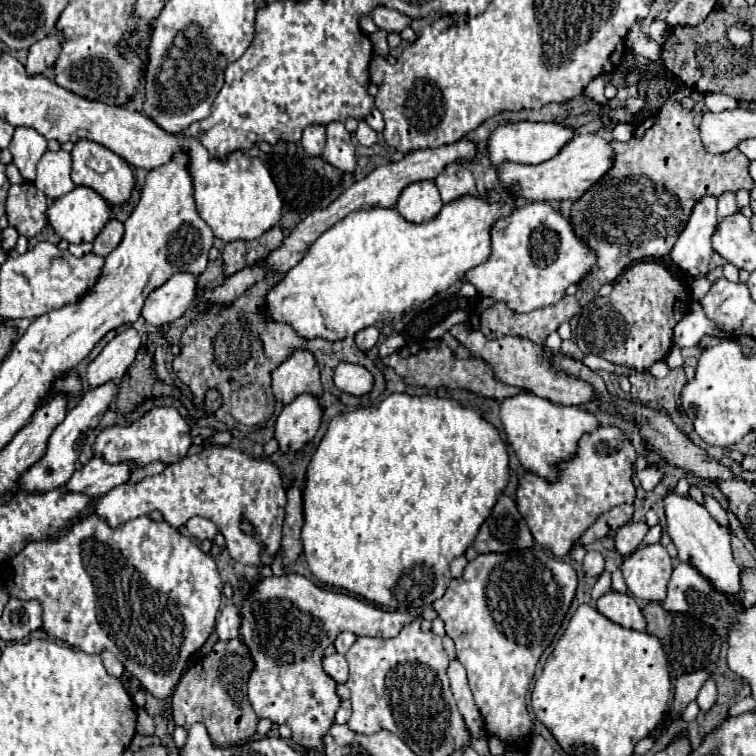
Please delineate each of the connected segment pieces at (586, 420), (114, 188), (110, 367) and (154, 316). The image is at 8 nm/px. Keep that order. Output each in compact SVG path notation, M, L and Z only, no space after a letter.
M519 392L509 398L497 400L501 408L501 422L507 432L519 462L531 474L545 478L547 482L557 482L559 466L577 456L579 440L583 434L591 434L601 426L601 420L595 412L589 412L579 406L561 406L539 398L531 392Z
M81 138L79 142L75 142L73 146L73 152L71 152L71 158L73 158L73 172L71 172L71 180L77 184L77 186L89 186L93 188L97 194L101 194L111 206L117 206L117 204L123 204L129 200L131 196L131 190L133 190L133 170L131 166L119 158L115 152L111 152L109 148L97 144L97 142L91 142L91 140L85 140Z
M127 328L119 332L103 350L101 354L87 366L87 382L91 388L101 384L121 380L127 368L133 364L137 350L141 346L141 338L137 330Z
M173 274L163 286L153 290L145 300L141 316L153 324L169 324L185 314L189 304L197 294L197 276L195 274Z

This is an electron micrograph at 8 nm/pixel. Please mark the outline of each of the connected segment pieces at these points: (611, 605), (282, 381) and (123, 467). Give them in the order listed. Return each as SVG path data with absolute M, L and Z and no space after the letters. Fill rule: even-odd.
M607 592L601 596L595 604L595 608L607 616L611 622L631 628L631 630L645 630L645 618L641 614L641 608L629 594L619 594L619 592Z
M297 348L273 372L273 394L283 404L289 404L303 392L321 396L323 390L319 382L319 366L313 352Z
M93 456L81 470L77 470L67 482L69 492L85 492L89 496L101 496L129 480L131 468L125 462L107 464L103 458Z

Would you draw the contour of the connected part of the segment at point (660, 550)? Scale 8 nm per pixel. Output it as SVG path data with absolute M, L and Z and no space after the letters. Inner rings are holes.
M651 544L639 552L633 552L623 560L621 570L633 598L657 604L665 600L673 566L667 550L661 544Z

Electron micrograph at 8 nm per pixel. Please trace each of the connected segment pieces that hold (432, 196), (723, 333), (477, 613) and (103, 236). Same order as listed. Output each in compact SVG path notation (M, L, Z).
M421 180L413 182L403 188L399 200L397 200L397 210L407 222L427 222L435 218L441 210L443 202L439 198L439 190L433 180Z
M699 302L691 304L689 314L685 314L681 318L681 322L675 326L675 338L673 344L681 346L681 348L689 348L689 346L699 346L701 338L709 336L709 334L717 334L719 338L729 338L727 330L717 330L717 326L713 326L713 322L709 322L709 318L705 316L705 312L701 310Z
M529 548L513 550L505 554L479 554L465 566L461 578L453 578L443 598L433 602L433 610L445 622L447 636L455 642L457 660L467 670L469 688L479 708L489 736L497 736L503 744L517 750L527 750L537 736L533 720L527 712L527 690L531 686L537 662L545 648L553 642L561 622L571 606L577 590L577 572L567 560L559 560L553 554Z
M113 218L113 220L111 220L111 222L101 230L101 234L95 238L93 254L105 258L113 248L119 246L121 238L123 238L123 224L121 224L119 220Z

